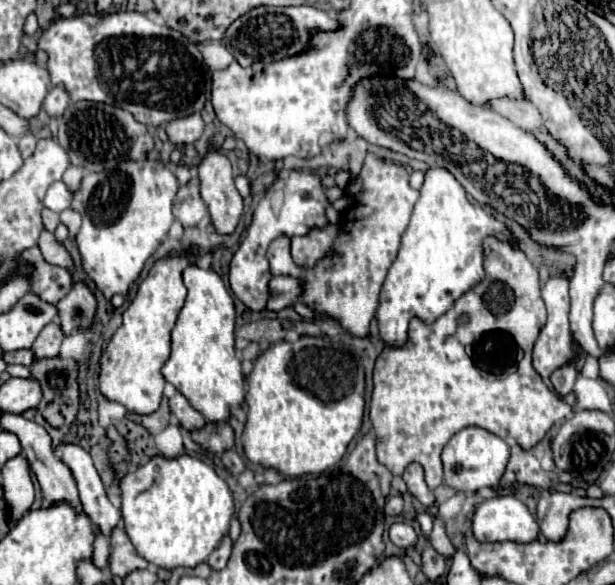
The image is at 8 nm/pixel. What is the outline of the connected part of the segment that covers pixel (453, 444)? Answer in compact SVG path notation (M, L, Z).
M478 426L462 428L450 438L446 448L442 450L444 484L456 490L464 490L464 492L476 492L484 486L496 488L504 474L508 458L510 458L510 446L496 434Z

